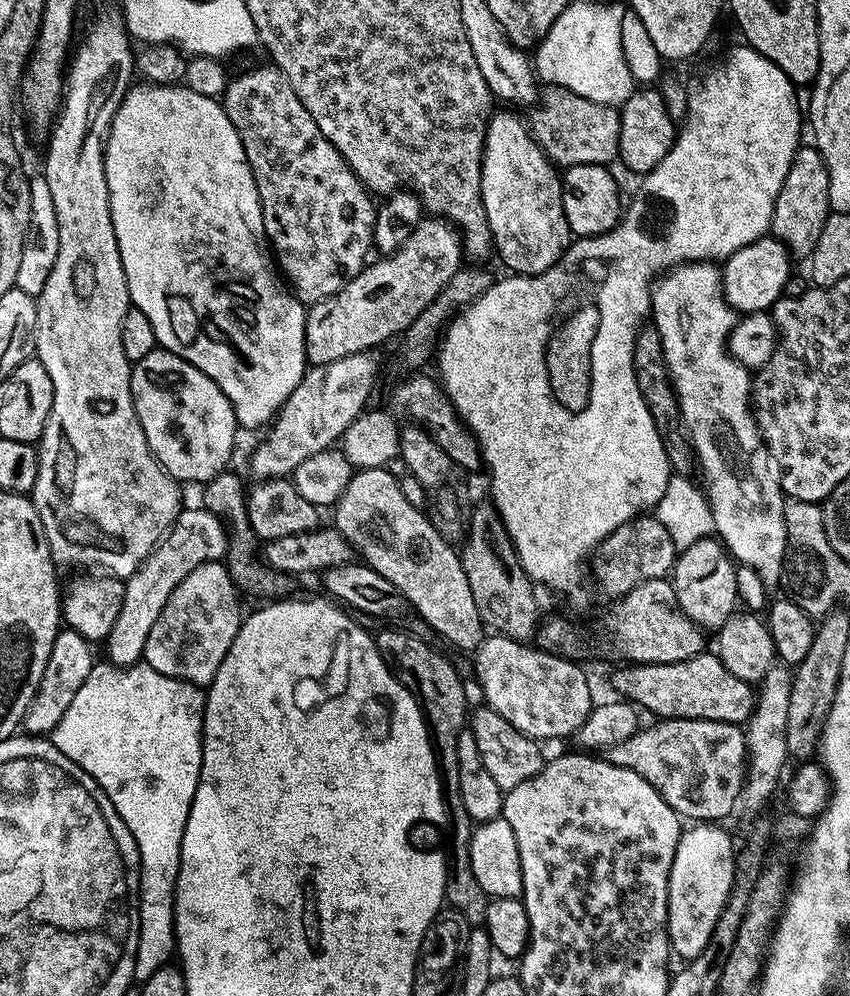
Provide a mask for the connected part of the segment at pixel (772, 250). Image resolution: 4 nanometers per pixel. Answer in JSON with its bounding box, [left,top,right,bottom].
[722,234,793,314]

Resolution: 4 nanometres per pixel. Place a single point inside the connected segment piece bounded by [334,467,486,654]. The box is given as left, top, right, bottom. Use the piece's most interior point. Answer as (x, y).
(397, 540)

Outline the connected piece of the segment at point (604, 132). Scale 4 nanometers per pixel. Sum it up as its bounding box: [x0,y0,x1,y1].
[531,86,620,169]

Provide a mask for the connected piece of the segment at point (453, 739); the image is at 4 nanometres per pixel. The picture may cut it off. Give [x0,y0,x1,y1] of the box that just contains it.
[375,628,490,925]

